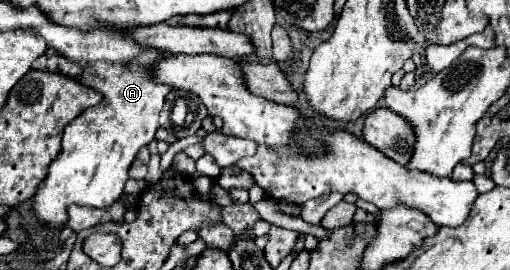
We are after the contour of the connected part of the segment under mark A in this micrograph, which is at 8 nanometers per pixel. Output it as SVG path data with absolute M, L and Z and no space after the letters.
M142 51L132 63L88 63L82 67L80 83L102 93L102 101L76 117L62 137L62 151L52 161L48 177L34 195L34 213L44 217L48 237L66 225L66 207L70 203L86 207L110 207L122 195L128 181L128 169L138 151L154 139L158 113L172 87L158 83L150 69L158 51Z

